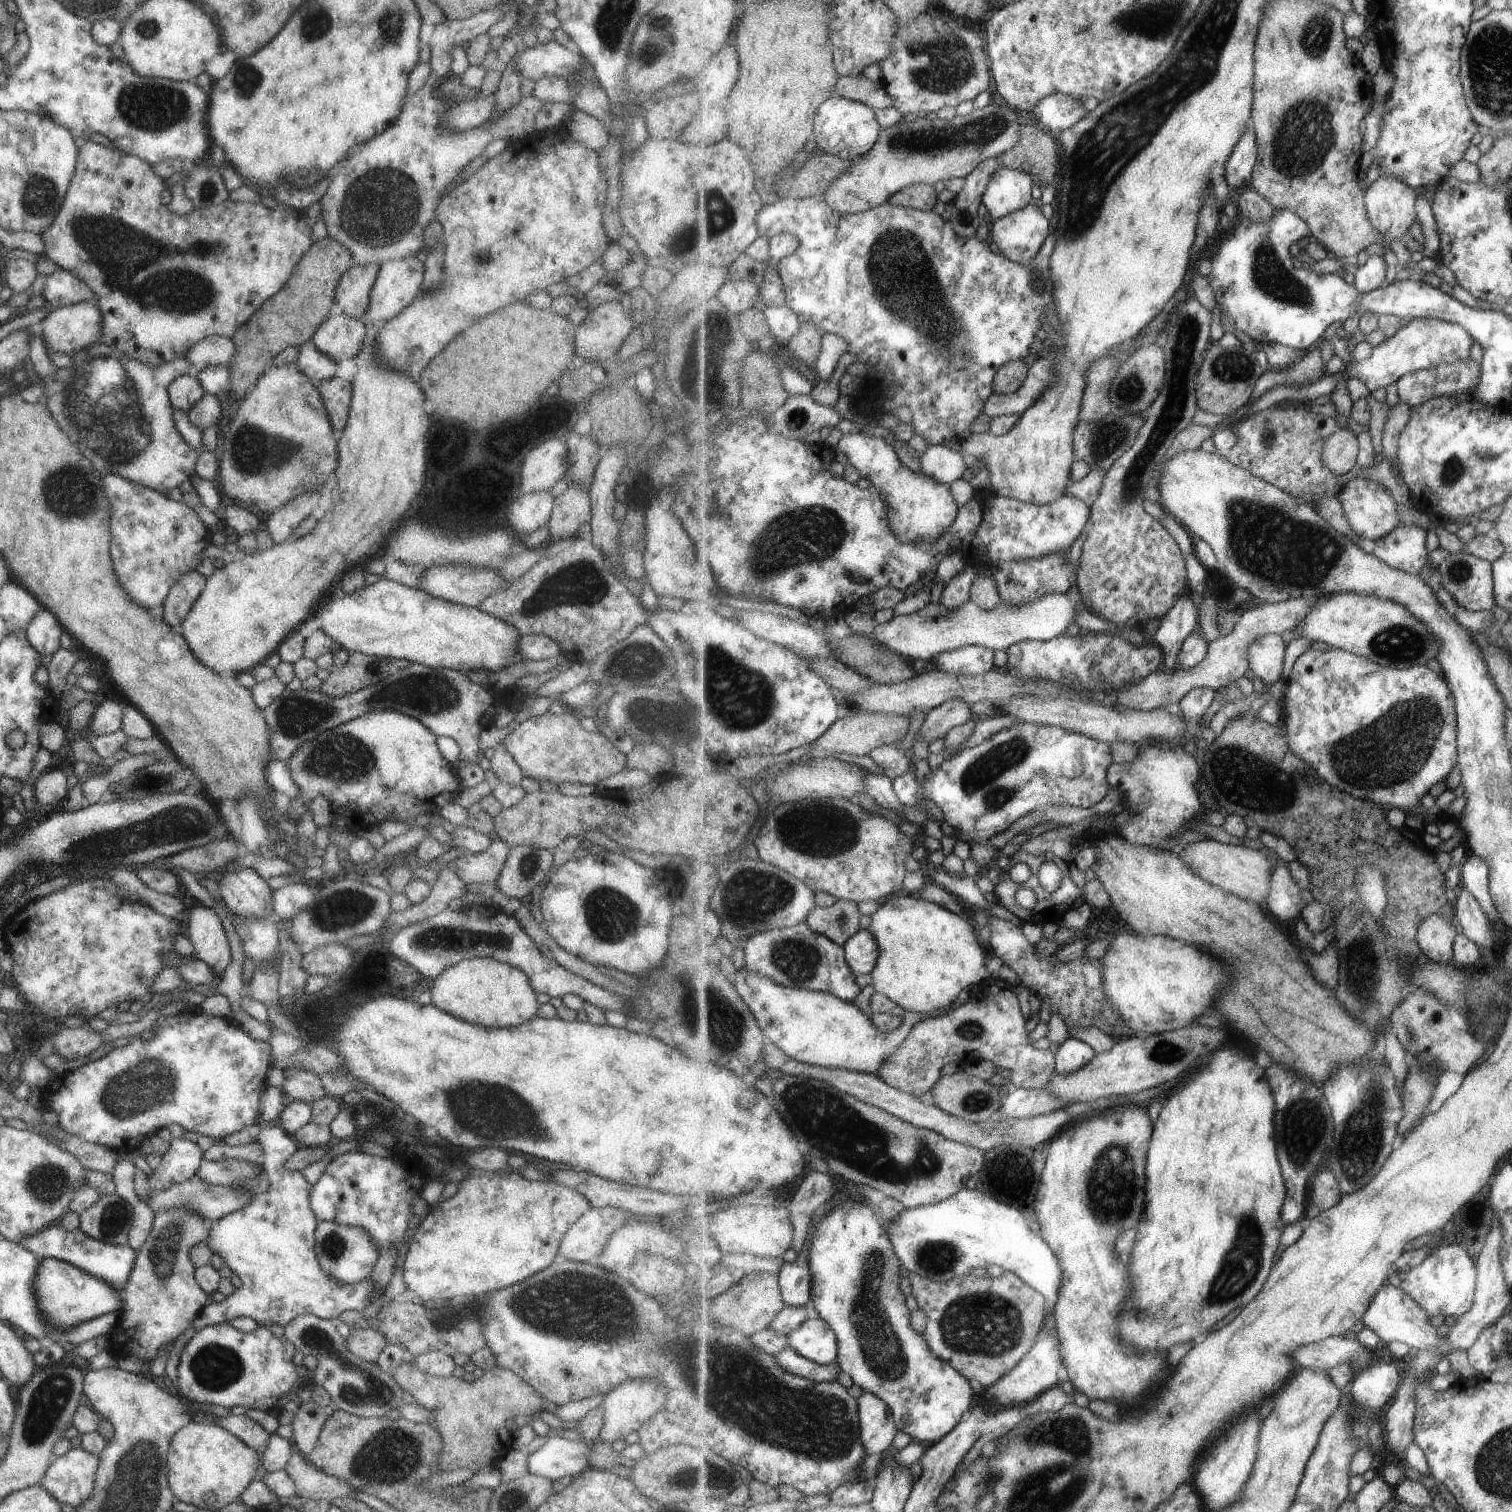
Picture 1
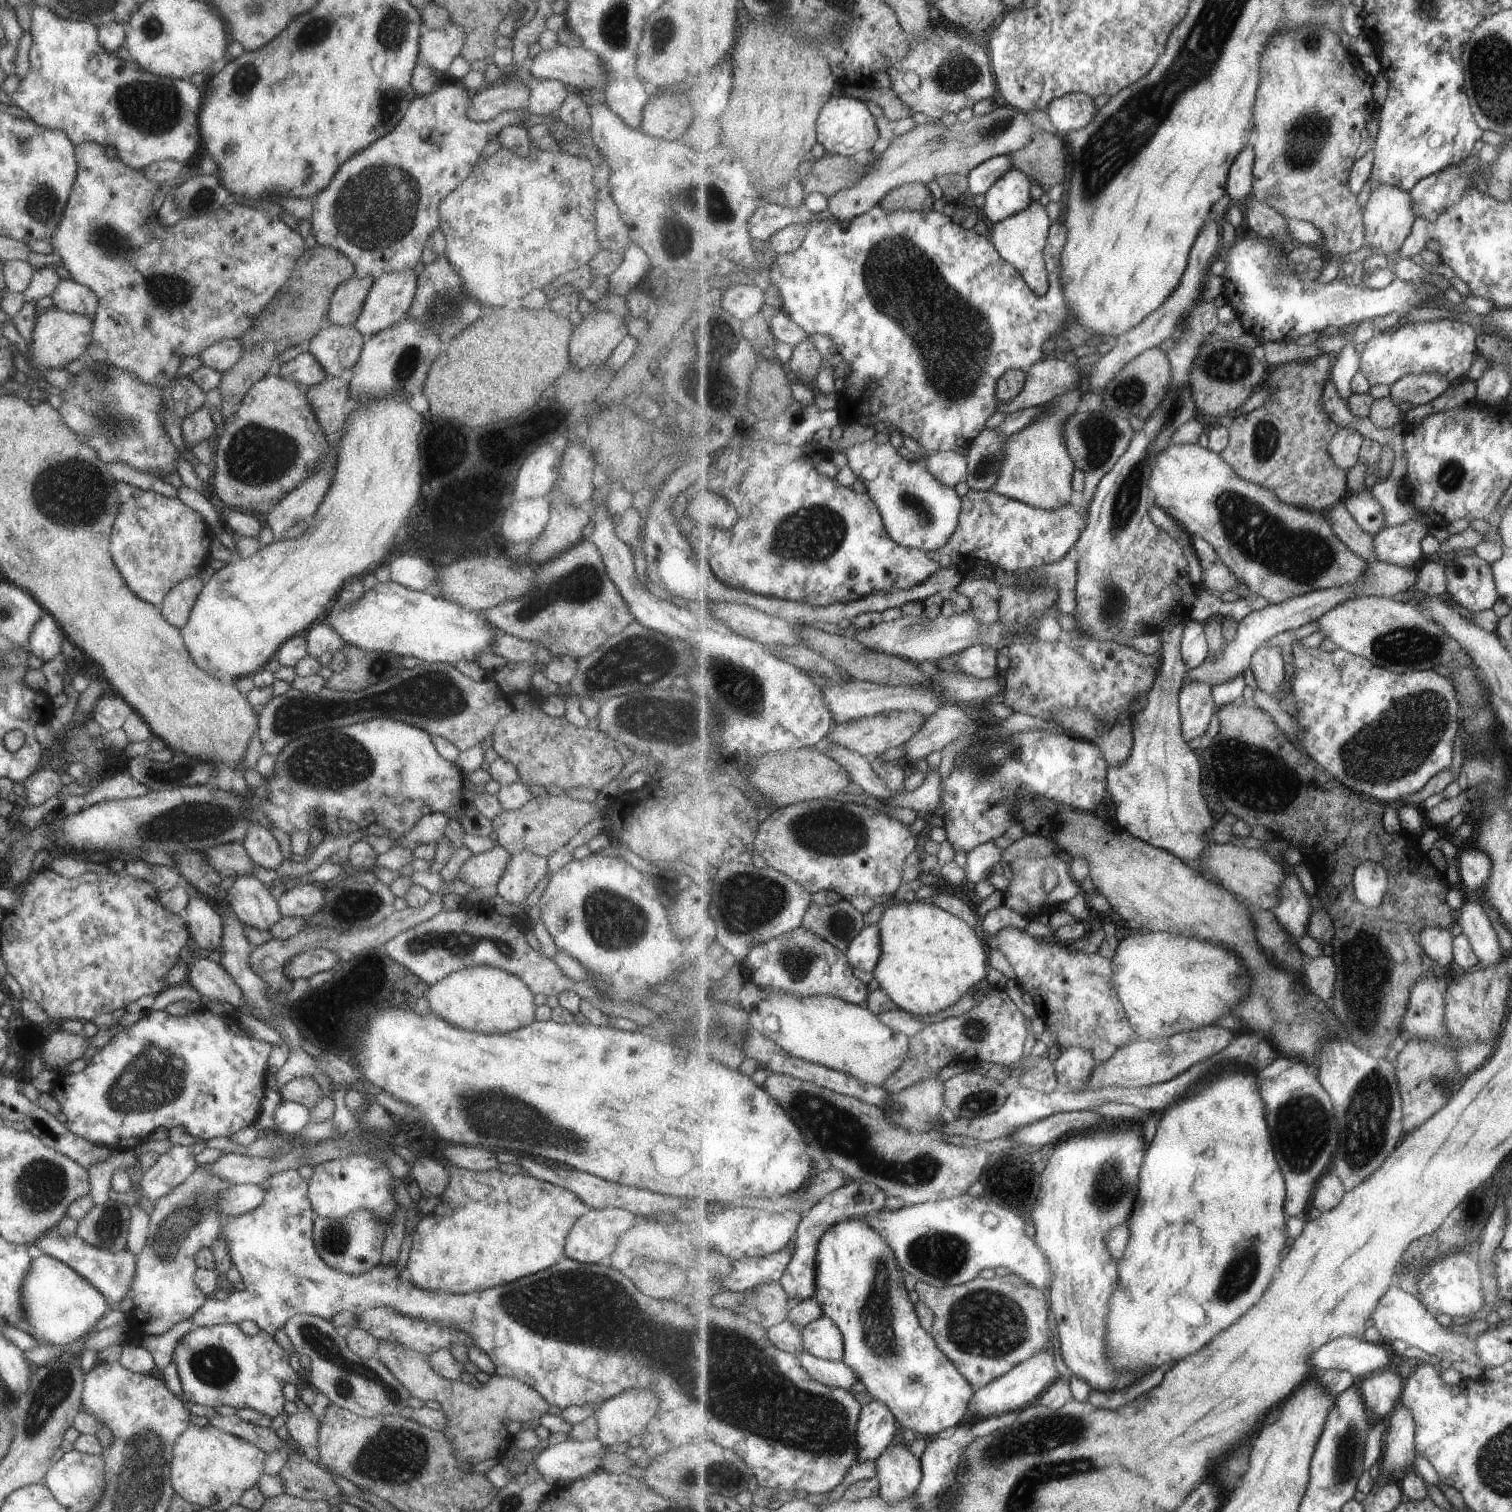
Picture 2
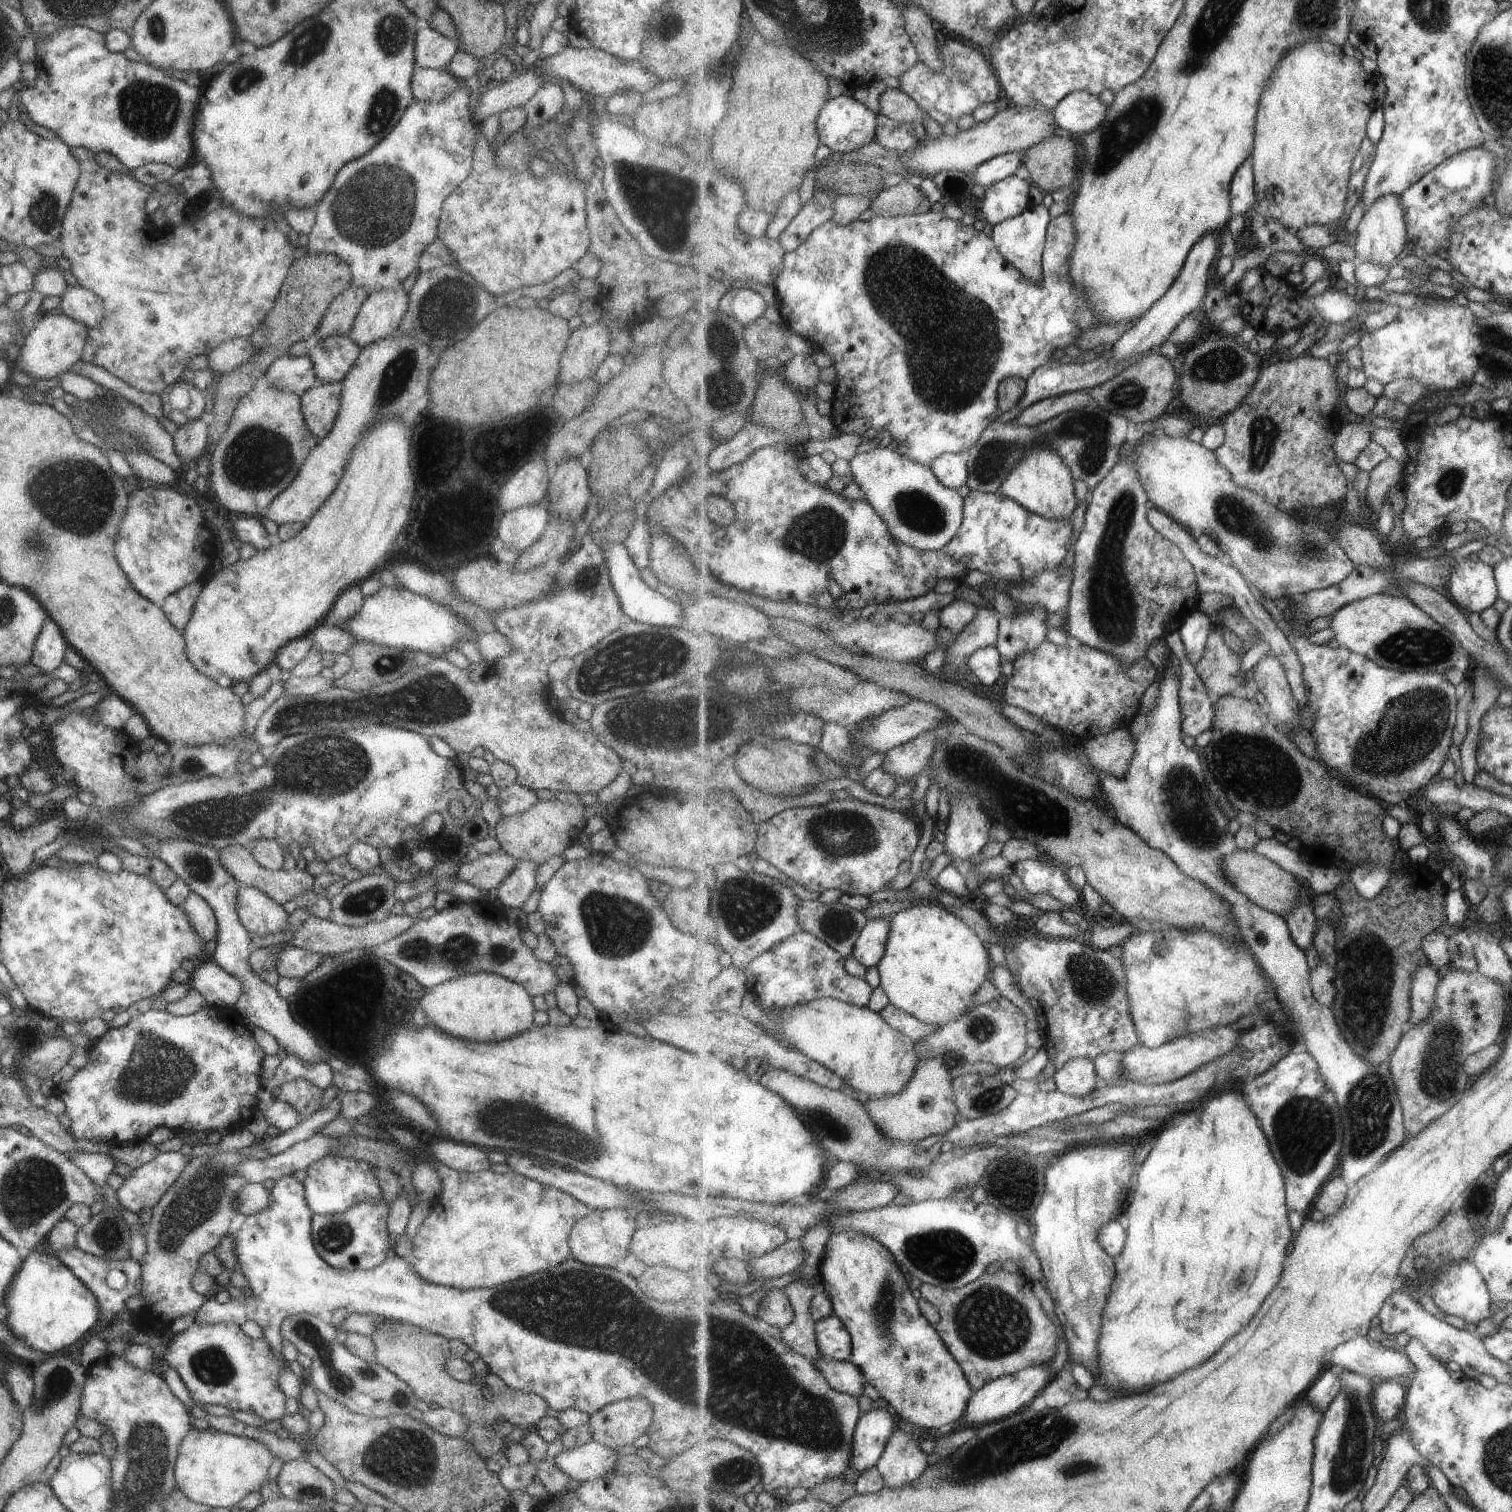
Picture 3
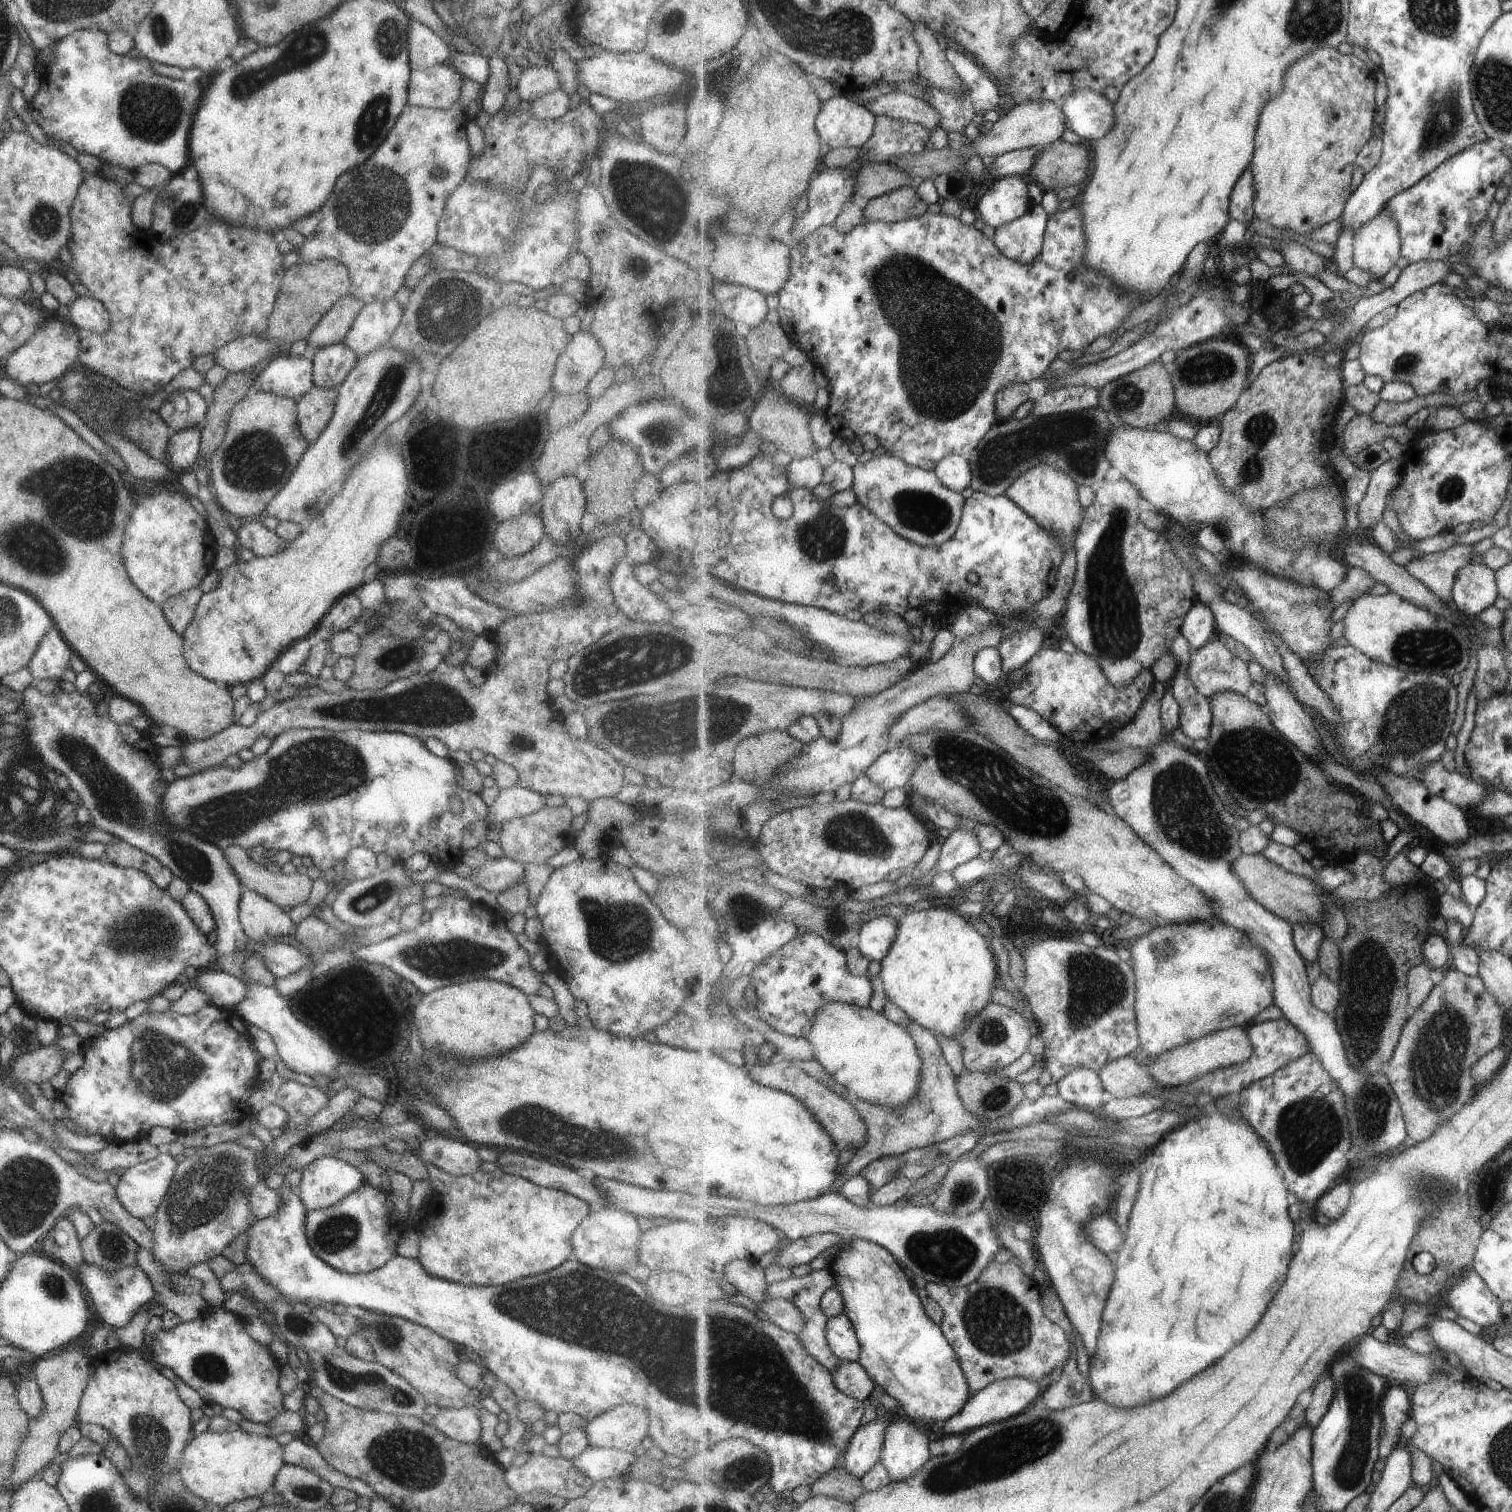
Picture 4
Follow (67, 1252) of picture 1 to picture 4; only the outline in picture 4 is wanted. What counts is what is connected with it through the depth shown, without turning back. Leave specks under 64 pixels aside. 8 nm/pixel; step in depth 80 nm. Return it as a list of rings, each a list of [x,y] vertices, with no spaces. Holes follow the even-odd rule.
[[[83,1262],[71,1270],[89,1293],[100,1324],[108,1328],[124,1327],[134,1314],[149,1305],[156,1293],[146,1274],[137,1266],[123,1267],[113,1272],[107,1272],[102,1268]]]

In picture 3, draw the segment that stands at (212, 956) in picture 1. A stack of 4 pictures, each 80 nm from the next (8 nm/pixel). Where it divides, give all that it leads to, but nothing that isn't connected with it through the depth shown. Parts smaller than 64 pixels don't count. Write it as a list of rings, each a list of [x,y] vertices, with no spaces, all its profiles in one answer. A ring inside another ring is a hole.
[[[190,892],[182,900],[180,908],[186,914],[188,923],[202,944],[205,944],[208,940],[214,940],[217,925],[212,915],[213,911],[200,896]]]

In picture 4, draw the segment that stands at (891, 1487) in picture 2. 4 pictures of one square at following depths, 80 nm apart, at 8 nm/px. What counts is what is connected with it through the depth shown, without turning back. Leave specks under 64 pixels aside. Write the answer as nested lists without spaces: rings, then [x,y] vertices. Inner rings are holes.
[[[907,1414],[887,1427],[881,1461],[889,1470],[892,1482],[915,1476],[931,1460],[931,1440],[925,1429],[915,1426],[915,1421]]]

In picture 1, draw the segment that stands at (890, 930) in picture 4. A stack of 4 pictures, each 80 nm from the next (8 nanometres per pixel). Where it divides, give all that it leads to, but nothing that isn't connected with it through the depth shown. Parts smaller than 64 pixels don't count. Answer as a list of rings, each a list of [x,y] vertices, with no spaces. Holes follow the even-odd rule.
[[[860,930],[844,944],[844,948],[847,962],[857,976],[873,972],[880,955],[880,948],[871,930]]]

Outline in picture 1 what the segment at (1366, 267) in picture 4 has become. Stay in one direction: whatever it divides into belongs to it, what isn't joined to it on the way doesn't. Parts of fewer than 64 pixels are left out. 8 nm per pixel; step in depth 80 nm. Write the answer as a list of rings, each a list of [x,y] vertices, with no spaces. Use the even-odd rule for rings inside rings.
[[[1380,177],[1369,186],[1366,192],[1368,216],[1389,244],[1401,240],[1407,233],[1412,234],[1409,230],[1418,222],[1417,200],[1417,190],[1395,177]]]

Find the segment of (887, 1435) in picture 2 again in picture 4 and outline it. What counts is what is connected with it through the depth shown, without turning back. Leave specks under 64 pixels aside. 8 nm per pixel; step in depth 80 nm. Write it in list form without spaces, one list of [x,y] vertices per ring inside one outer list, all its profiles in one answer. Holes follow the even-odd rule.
[[[880,1410],[875,1421],[859,1427],[859,1430],[854,1434],[854,1438],[851,1439],[851,1442],[846,1450],[844,1466],[854,1477],[862,1479],[879,1461],[882,1460],[887,1427],[891,1424],[891,1421],[887,1424],[886,1418],[887,1416],[885,1415],[885,1411]]]

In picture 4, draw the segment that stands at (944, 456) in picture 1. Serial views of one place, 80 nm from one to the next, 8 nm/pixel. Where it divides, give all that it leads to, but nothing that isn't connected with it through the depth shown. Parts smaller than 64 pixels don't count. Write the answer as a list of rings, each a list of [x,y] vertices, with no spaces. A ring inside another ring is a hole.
[[[968,455],[946,456],[935,470],[939,480],[951,490],[962,493],[972,486],[972,468]]]

